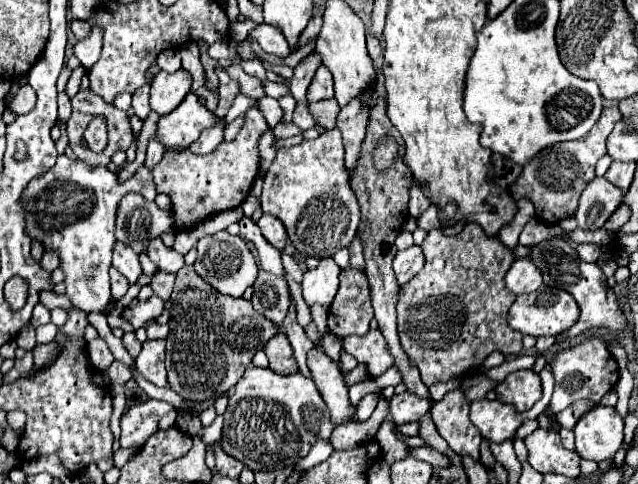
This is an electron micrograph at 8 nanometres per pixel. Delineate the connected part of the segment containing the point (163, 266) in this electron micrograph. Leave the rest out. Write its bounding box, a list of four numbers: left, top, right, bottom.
[149,244,183,272]

